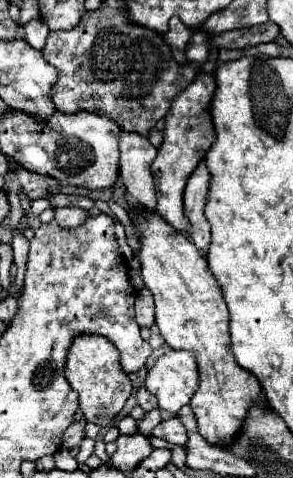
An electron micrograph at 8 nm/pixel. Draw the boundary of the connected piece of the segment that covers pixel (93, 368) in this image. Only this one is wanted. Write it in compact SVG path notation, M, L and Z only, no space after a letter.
M94 334L74 338L66 362L66 380L80 394L80 410L86 422L94 422L98 426L110 424L132 394L132 382L122 370L120 352L114 344L110 344L110 340Z

